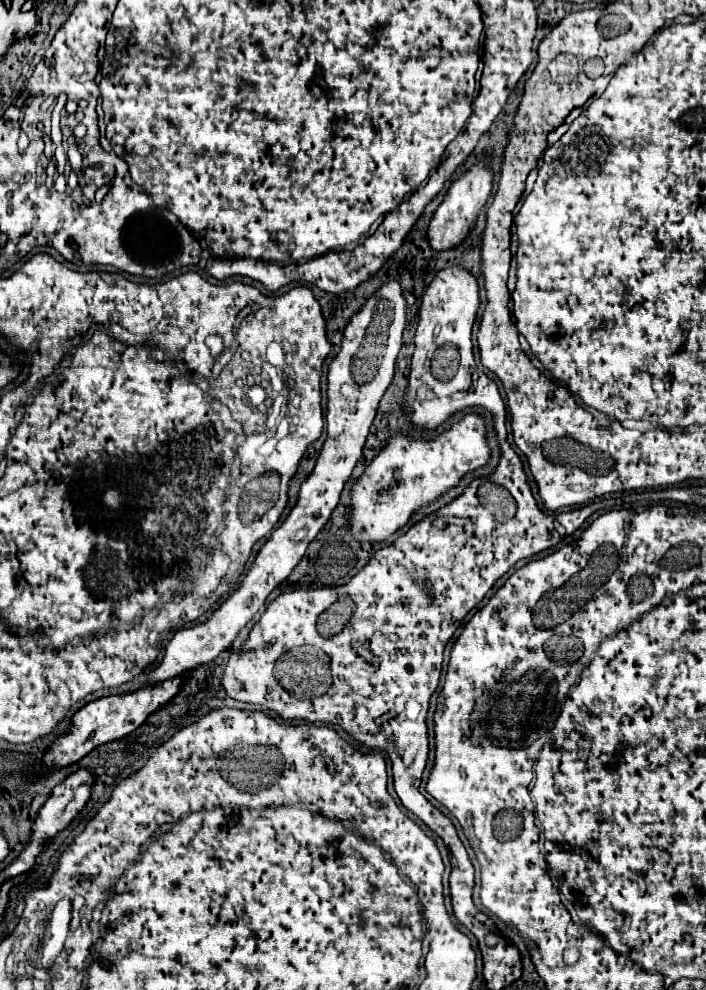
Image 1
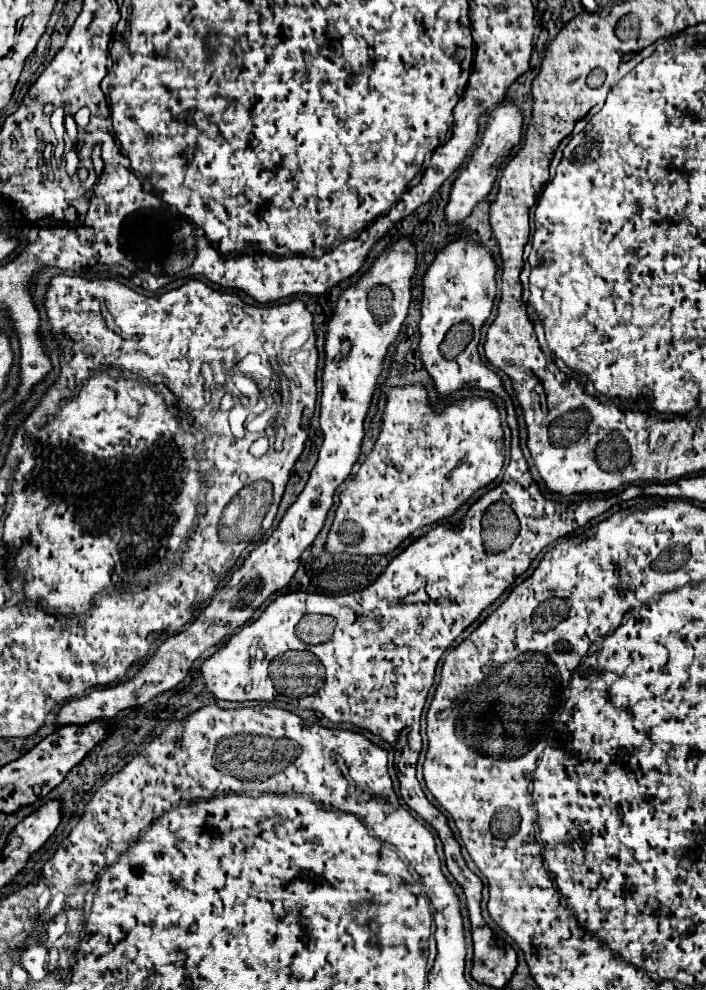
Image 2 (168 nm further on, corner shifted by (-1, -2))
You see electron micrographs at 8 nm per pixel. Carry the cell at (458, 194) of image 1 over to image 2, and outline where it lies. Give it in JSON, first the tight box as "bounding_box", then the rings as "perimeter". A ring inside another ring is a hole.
{"bounding_box":[445,102,523,224],"perimeter":[[[513,102],[501,104],[489,112],[489,120],[485,124],[479,146],[471,154],[471,160],[467,162],[465,170],[461,170],[459,178],[453,182],[449,204],[445,208],[445,216],[447,216],[449,224],[457,224],[457,222],[465,220],[471,214],[471,210],[477,206],[477,202],[481,202],[489,194],[489,190],[497,178],[499,166],[509,156],[509,152],[521,142],[521,126],[523,126],[523,112]]]}

